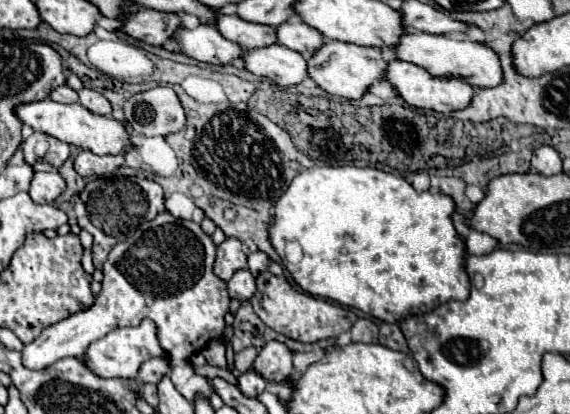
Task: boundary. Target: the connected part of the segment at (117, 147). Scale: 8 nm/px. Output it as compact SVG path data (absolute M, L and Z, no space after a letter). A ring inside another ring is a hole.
M46 98L46 100L18 106L16 114L24 124L30 124L36 132L44 132L48 136L54 136L54 138L66 142L66 144L72 144L72 146L78 146L84 150L92 150L98 156L124 154L134 146L132 138L122 122L118 122L112 116L94 114L88 108L84 108L82 104L62 104L62 102L54 102L54 100Z

